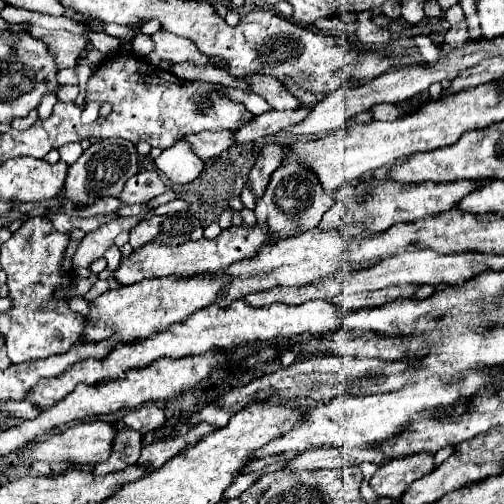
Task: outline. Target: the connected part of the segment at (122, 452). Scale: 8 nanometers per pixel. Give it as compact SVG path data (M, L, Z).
M118 422L118 438L114 438L114 450L110 450L108 462L96 466L98 472L110 474L114 470L122 470L130 464L136 464L140 458L140 446L142 446L142 434Z

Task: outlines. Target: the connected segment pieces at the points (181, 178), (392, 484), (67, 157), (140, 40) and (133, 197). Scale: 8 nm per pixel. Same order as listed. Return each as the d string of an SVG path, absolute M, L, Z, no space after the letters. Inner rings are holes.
M182 140L166 148L156 158L156 166L172 184L184 186L184 184L194 182L200 176L204 162L192 152L192 146Z
M412 454L410 458L394 458L388 464L380 466L370 480L372 490L378 496L388 496L398 500L406 488L434 470L434 456L432 454Z
M80 142L64 144L62 148L58 148L58 152L60 152L60 160L64 160L66 164L74 164L78 160L78 156L82 154L82 146L80 146Z
M138 34L134 40L132 40L132 50L138 54L138 56L148 56L152 52L152 42L150 42L150 36L146 34Z
M142 170L126 182L118 200L122 204L142 204L142 202L148 202L148 200L156 198L158 194L162 194L166 190L168 190L166 184L162 182L162 178L156 172Z

